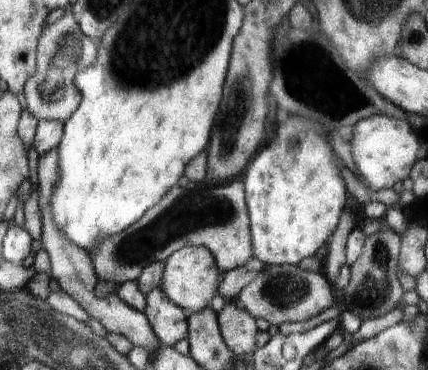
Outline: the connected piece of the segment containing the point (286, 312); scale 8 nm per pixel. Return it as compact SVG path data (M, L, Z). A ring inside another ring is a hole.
M267 265L262 274L242 288L235 301L254 318L263 318L268 324L278 327L294 320L308 321L334 305L330 284L322 272L304 272L294 265Z

